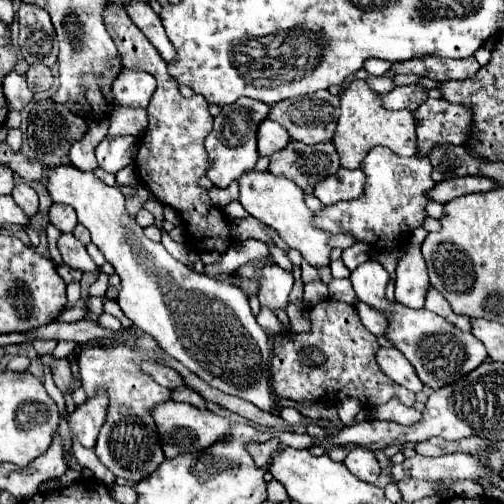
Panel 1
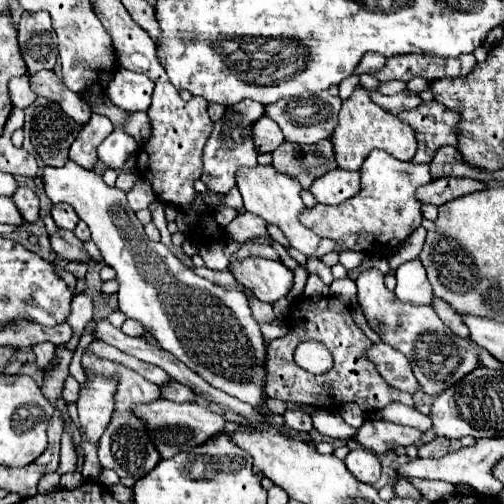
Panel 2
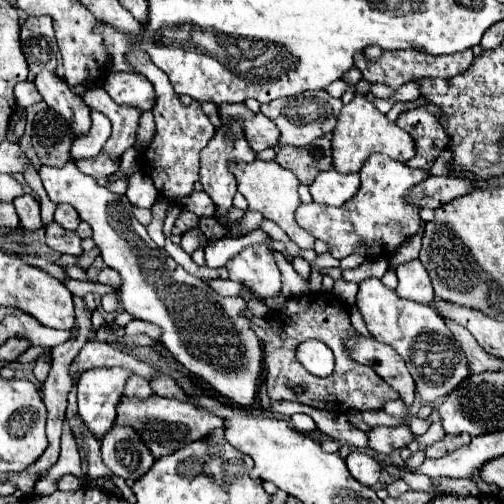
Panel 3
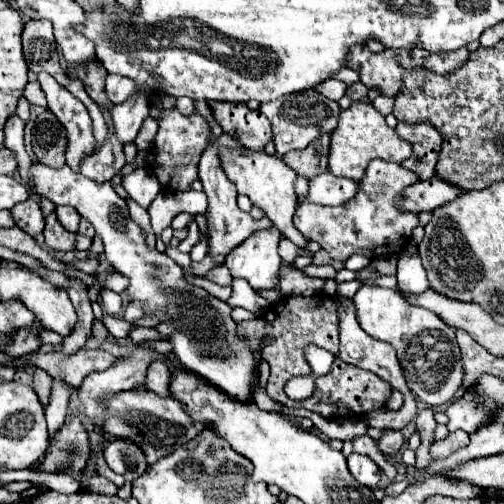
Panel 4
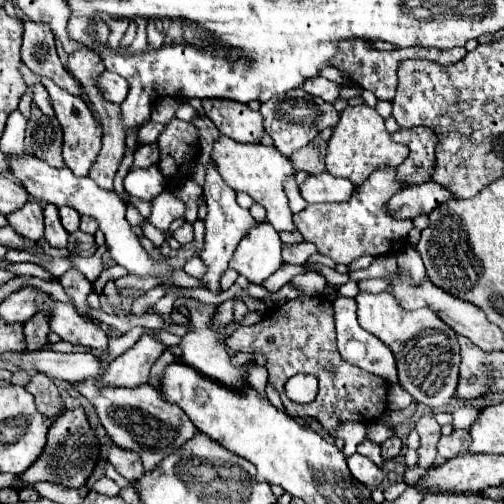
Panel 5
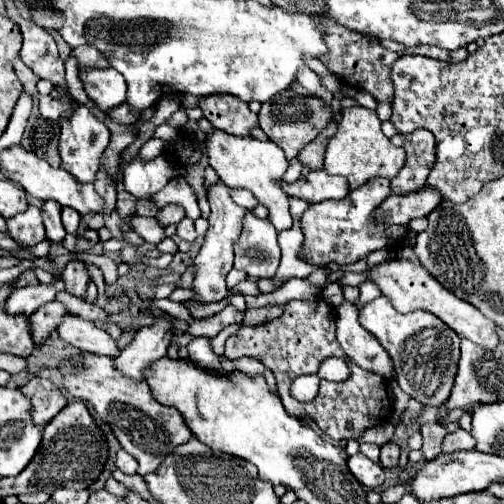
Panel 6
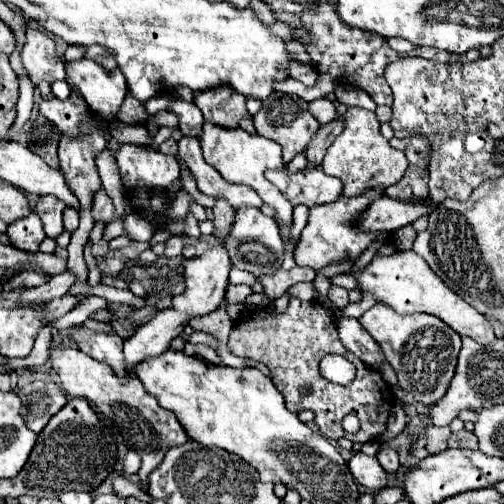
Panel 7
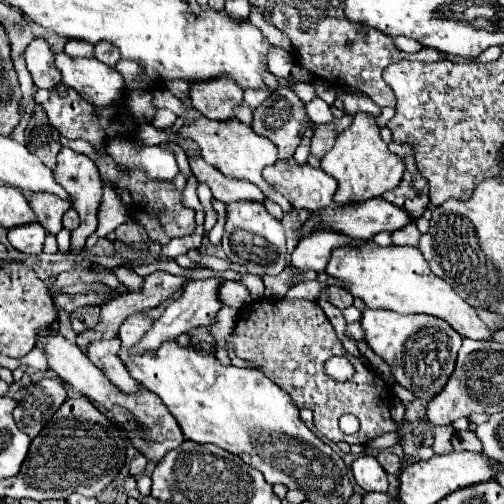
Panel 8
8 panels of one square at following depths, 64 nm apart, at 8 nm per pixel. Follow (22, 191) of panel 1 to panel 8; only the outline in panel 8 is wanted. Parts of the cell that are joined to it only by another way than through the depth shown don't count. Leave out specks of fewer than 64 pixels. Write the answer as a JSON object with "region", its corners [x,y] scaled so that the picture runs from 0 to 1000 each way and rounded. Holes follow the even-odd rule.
{"region":[[[71,440],[71,444],[44,444],[40,452],[20,452],[16,456],[20,484],[32,496],[48,500],[48,504],[79,504],[87,472],[91,472],[91,456],[83,452],[79,440]]]}

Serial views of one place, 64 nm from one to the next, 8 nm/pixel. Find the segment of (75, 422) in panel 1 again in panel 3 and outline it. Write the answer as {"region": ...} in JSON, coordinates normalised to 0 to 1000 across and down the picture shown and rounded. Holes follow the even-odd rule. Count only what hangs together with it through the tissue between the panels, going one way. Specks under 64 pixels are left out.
{"region":[[[187,730],[155,754],[155,821],[183,865],[198,873],[230,833],[242,770],[262,738],[246,730]]]}

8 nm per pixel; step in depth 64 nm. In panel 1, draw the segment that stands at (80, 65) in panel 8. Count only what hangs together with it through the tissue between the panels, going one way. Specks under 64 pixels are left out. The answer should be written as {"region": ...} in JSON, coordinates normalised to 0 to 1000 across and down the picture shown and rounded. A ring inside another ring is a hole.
{"region":[[[246,135],[222,167],[230,206],[258,214],[290,214],[306,179],[306,151],[286,139]]]}

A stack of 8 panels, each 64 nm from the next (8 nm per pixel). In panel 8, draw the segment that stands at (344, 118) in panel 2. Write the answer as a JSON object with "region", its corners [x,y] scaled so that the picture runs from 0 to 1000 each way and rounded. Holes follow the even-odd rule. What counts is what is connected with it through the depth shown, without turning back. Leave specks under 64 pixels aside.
{"region":[[[706,222],[698,230],[698,246],[671,270],[663,294],[639,313],[639,337],[671,357],[671,381],[663,385],[667,405],[726,401],[794,365],[802,345],[802,317],[770,298],[770,286],[758,278],[742,230]]]}

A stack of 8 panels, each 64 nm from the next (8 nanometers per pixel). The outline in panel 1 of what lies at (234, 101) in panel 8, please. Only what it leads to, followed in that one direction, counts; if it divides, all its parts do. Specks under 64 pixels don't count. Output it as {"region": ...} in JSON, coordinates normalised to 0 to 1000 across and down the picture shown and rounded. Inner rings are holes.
{"region":[[[528,234],[512,254],[512,302],[516,302],[516,310],[540,310],[556,294],[567,294],[567,286],[575,278],[579,274],[571,270],[571,262],[556,246],[540,242],[536,234]]]}

